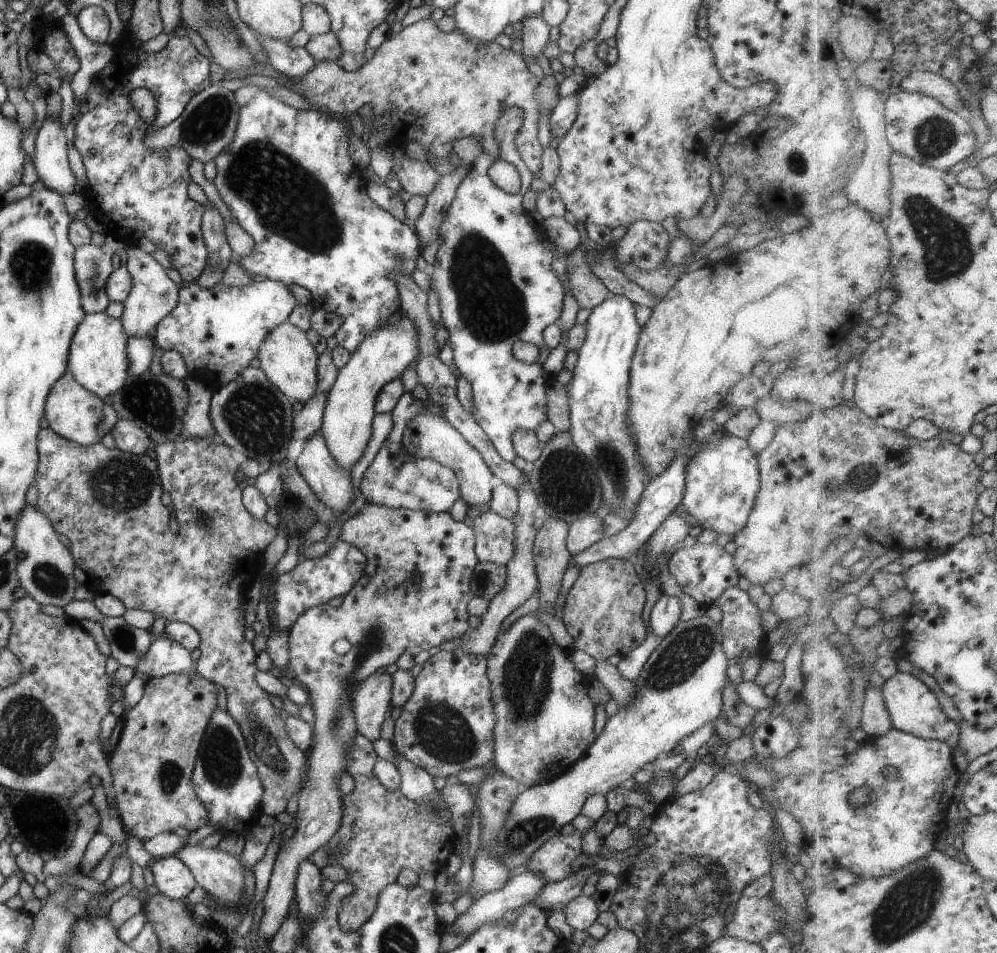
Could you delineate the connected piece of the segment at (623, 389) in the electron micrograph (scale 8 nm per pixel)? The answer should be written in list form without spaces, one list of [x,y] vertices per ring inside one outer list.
[[[609,294],[603,302],[591,309],[585,322],[585,339],[577,353],[577,363],[573,368],[573,376],[565,386],[569,408],[569,434],[573,445],[589,460],[599,484],[601,484],[602,496],[600,505],[605,504],[610,514],[625,518],[628,522],[633,518],[635,506],[639,502],[639,496],[643,488],[650,482],[647,472],[643,470],[637,448],[631,436],[631,430],[627,426],[625,410],[627,410],[627,390],[629,389],[630,361],[635,351],[640,327],[634,317],[635,304],[627,300],[625,296]]]

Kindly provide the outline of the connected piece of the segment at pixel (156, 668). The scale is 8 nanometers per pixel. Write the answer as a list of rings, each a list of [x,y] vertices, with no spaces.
[[[162,633],[151,640],[147,652],[135,666],[134,675],[145,674],[148,679],[169,673],[197,676],[194,664],[189,650]]]

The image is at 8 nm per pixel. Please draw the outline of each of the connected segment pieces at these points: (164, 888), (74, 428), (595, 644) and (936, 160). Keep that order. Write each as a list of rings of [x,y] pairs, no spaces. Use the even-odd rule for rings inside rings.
[[[174,855],[151,860],[149,868],[155,888],[169,899],[184,900],[196,885],[187,866]]]
[[[69,372],[64,373],[51,386],[43,404],[43,417],[49,424],[48,429],[79,446],[91,446],[99,442],[105,434],[111,432],[113,424],[118,420],[107,400],[98,398],[82,388]]]
[[[607,558],[581,567],[562,609],[563,625],[573,639],[572,650],[603,661],[613,655],[623,658],[639,646],[647,630],[641,619],[645,603],[642,582],[638,564],[632,560]]]
[[[901,90],[886,101],[886,135],[894,152],[947,171],[977,150],[977,136],[967,116],[935,97]]]

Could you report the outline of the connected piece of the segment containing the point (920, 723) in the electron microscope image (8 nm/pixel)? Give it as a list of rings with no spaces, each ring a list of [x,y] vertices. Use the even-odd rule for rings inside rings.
[[[897,671],[890,679],[885,681],[881,690],[895,729],[913,734],[921,739],[947,742],[953,749],[960,746],[961,728],[955,720],[951,720],[943,712],[935,692],[925,682],[921,682],[917,676]]]

